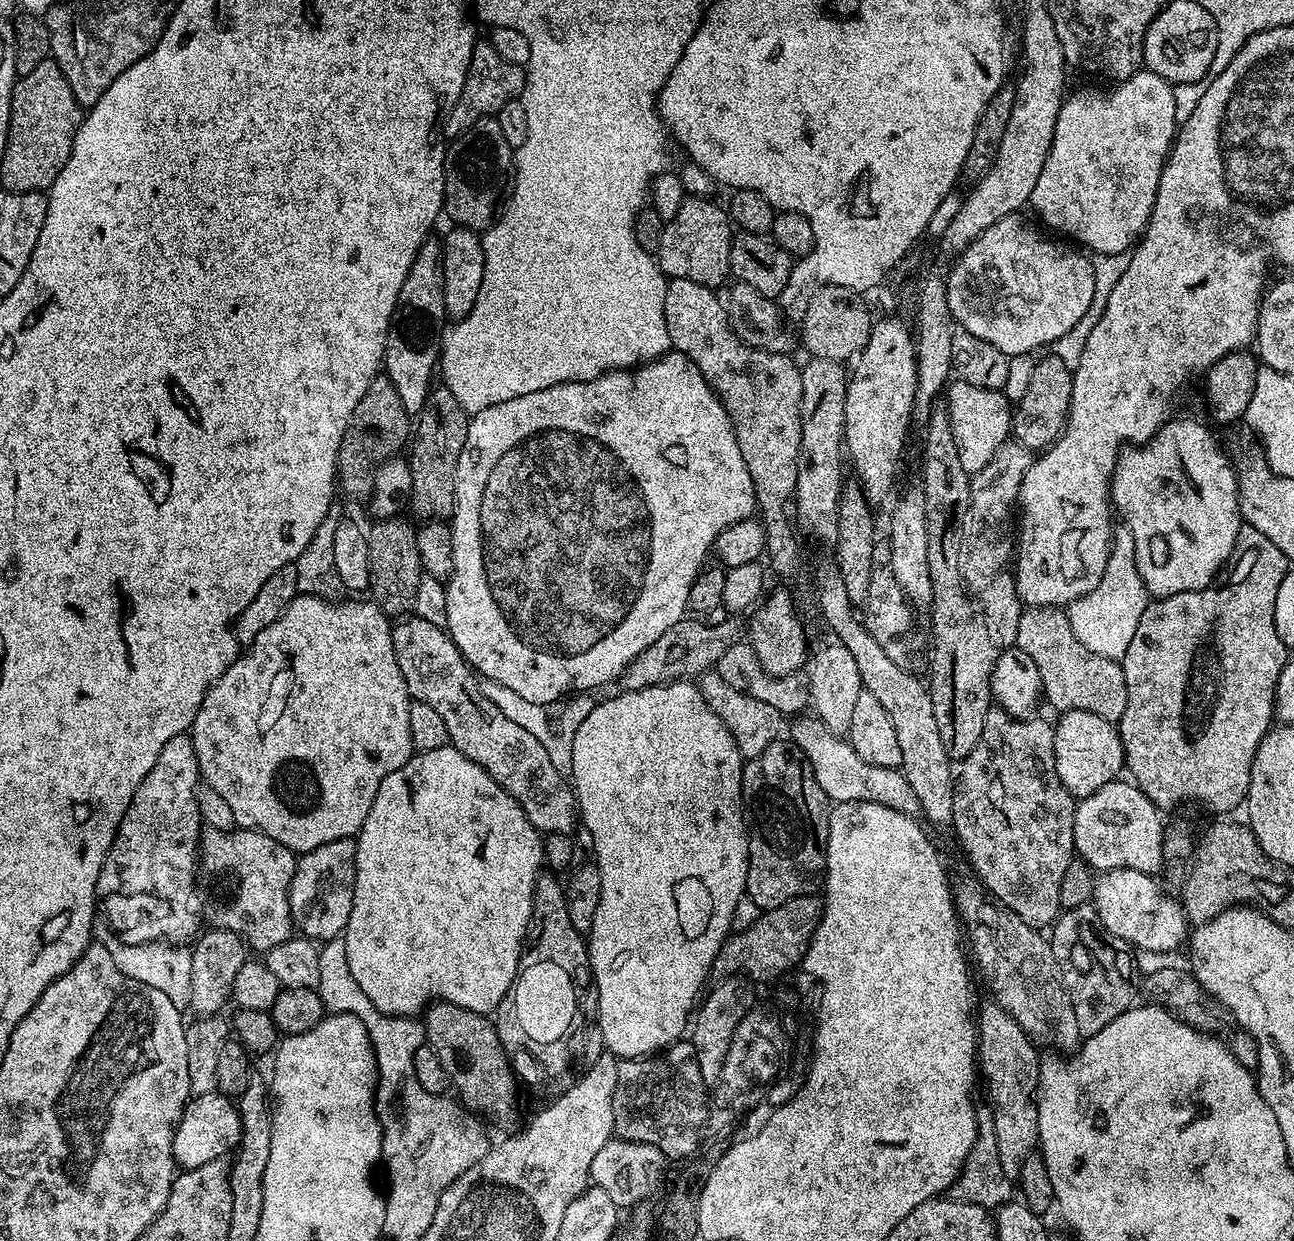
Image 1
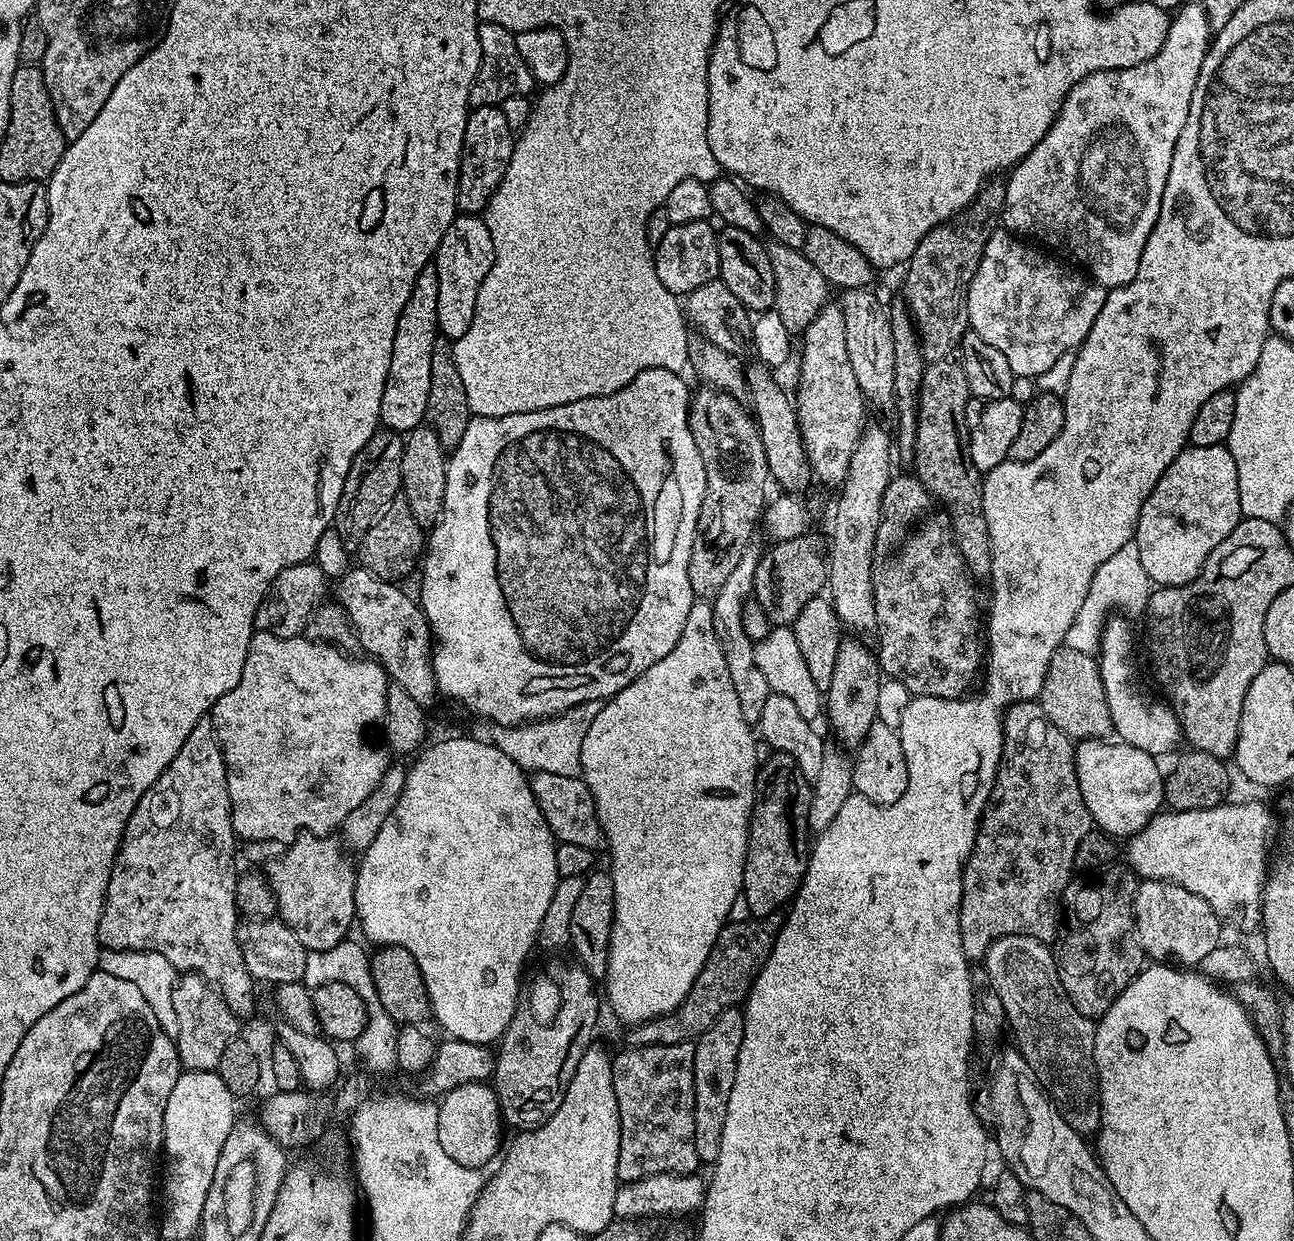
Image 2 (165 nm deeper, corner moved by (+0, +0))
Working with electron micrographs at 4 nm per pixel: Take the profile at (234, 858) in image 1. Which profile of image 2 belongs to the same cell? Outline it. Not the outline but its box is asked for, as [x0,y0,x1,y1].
[266,834,357,952]

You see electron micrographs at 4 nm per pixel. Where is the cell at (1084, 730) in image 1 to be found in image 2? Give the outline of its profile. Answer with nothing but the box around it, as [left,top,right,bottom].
[1076,739,1164,838]

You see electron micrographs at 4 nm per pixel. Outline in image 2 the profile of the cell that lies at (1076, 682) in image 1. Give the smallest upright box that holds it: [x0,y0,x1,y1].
[1038,646,1113,741]

